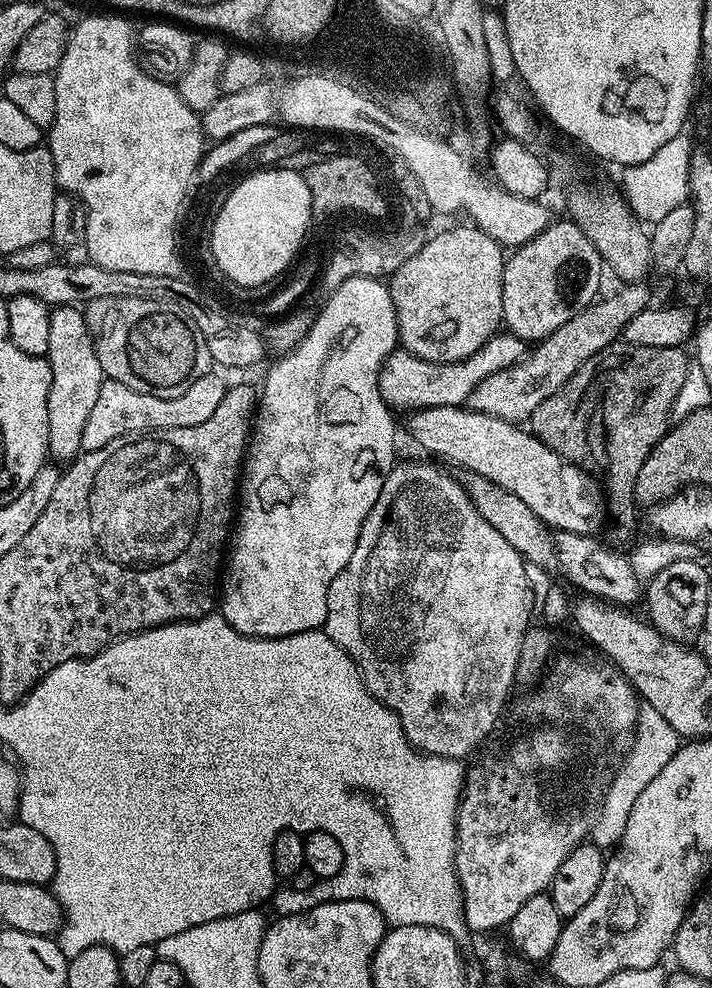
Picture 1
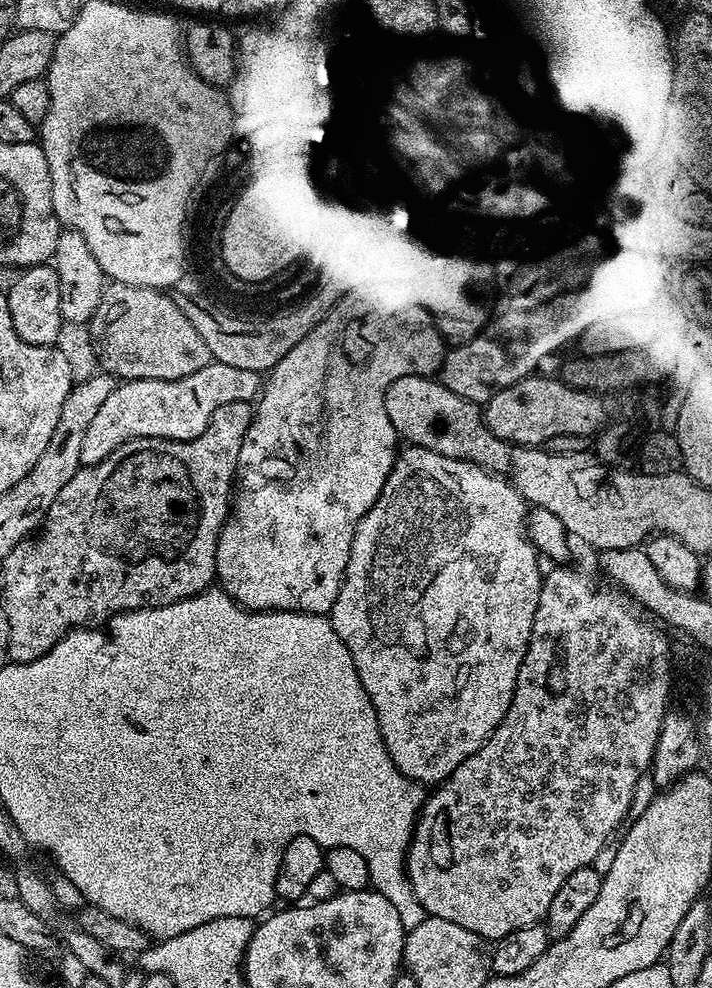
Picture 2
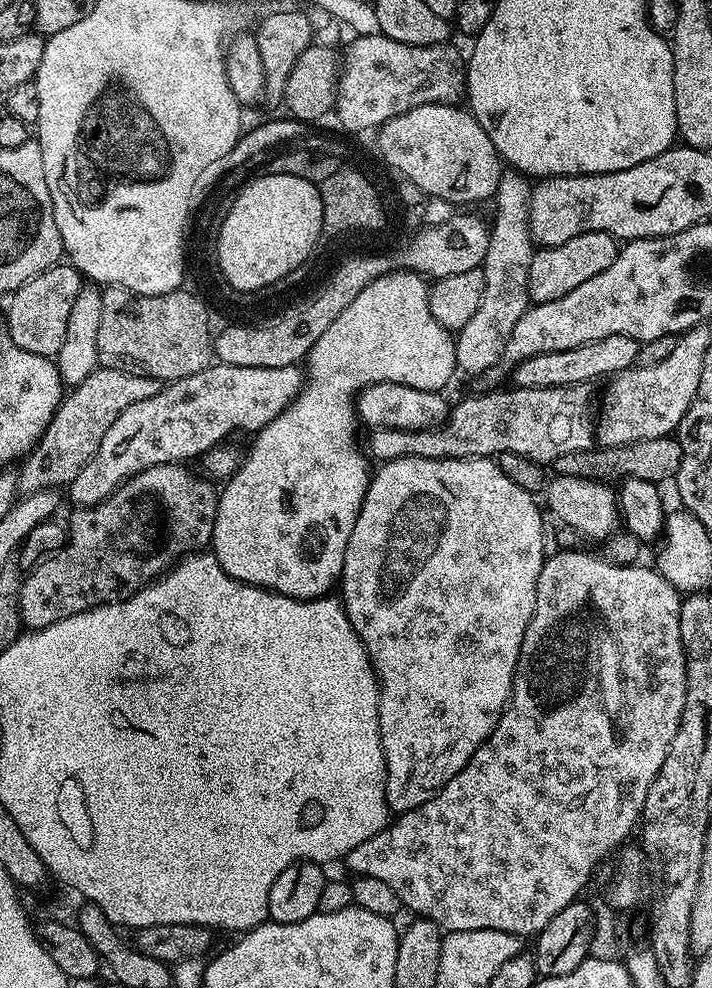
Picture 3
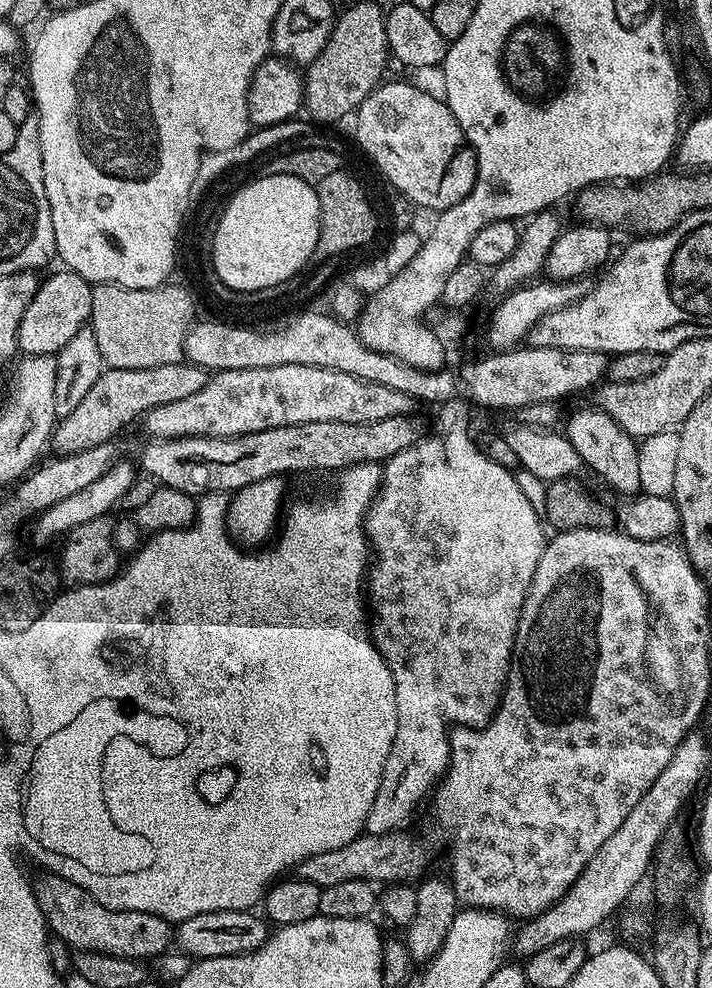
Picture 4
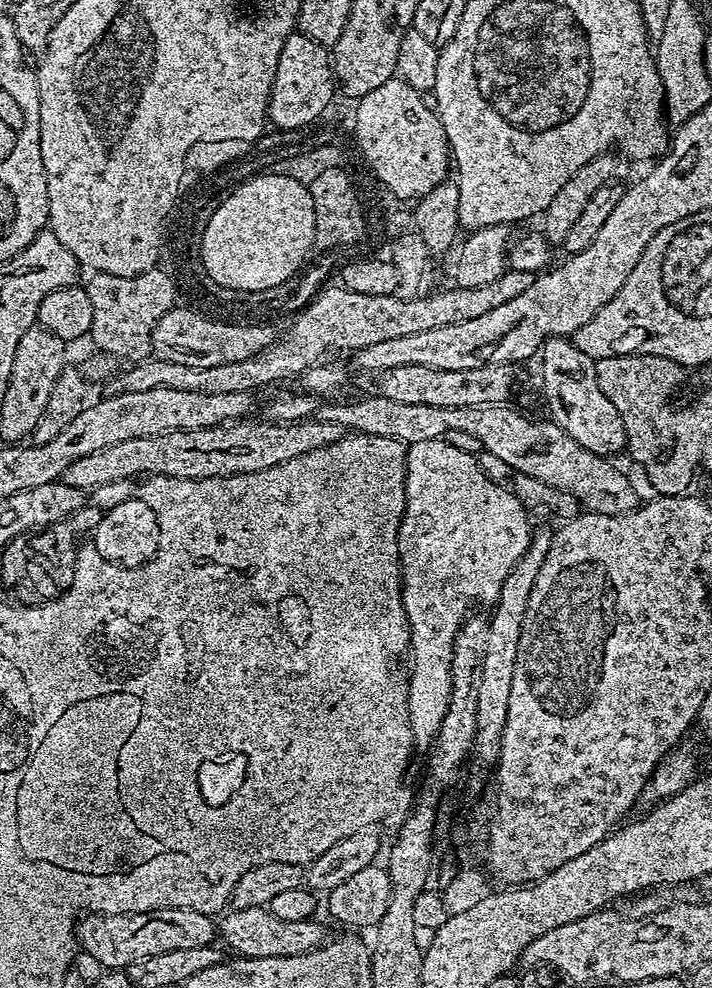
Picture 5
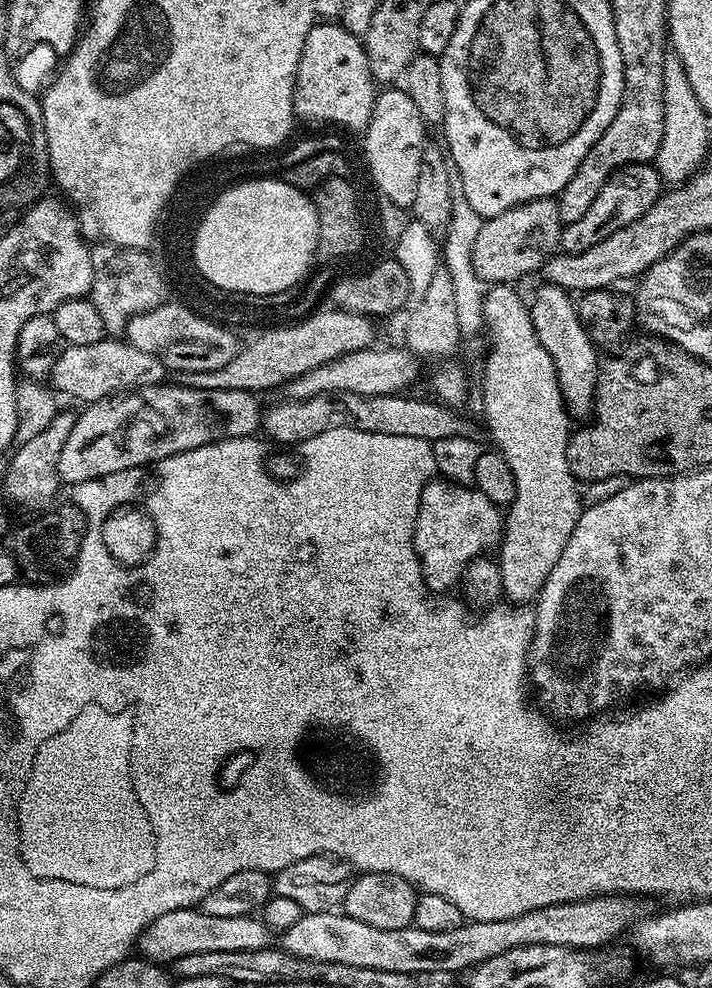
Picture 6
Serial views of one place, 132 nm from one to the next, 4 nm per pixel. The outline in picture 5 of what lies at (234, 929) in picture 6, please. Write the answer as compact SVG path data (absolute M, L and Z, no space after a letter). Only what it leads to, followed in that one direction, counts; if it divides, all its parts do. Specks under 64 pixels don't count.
M163 908L153 912L131 912L130 914L84 914L76 926L76 942L81 953L97 960L104 970L126 970L142 958L153 954L166 954L170 950L187 950L193 946L212 944L218 936L218 924L213 917L198 910L185 908Z

